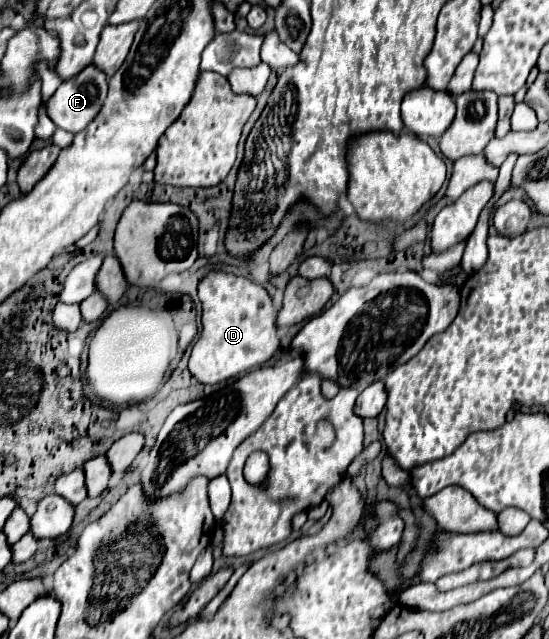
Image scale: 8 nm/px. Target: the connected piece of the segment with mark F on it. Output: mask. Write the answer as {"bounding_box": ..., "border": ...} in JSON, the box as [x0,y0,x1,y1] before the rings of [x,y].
{"bounding_box":[46,65,108,133],"border":[[[88,65],[82,73],[78,73],[74,79],[62,83],[58,87],[58,91],[52,95],[52,99],[46,103],[46,111],[48,117],[54,121],[56,127],[70,131],[70,133],[78,133],[82,129],[88,127],[88,123],[98,115],[104,99],[106,99],[106,91],[108,91],[108,79],[102,71],[98,71],[94,65]]]}

